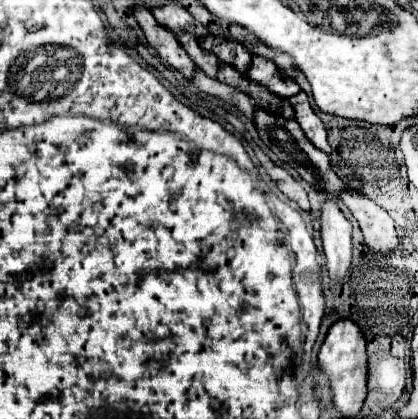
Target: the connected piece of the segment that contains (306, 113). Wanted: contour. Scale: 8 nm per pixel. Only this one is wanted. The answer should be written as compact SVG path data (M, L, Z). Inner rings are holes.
M298 92L290 98L290 104L294 106L296 112L296 122L300 124L300 128L304 130L306 138L322 152L330 154L330 144L326 140L326 128L322 124L322 120L316 116L316 112L310 106L310 100L306 96L306 92Z

